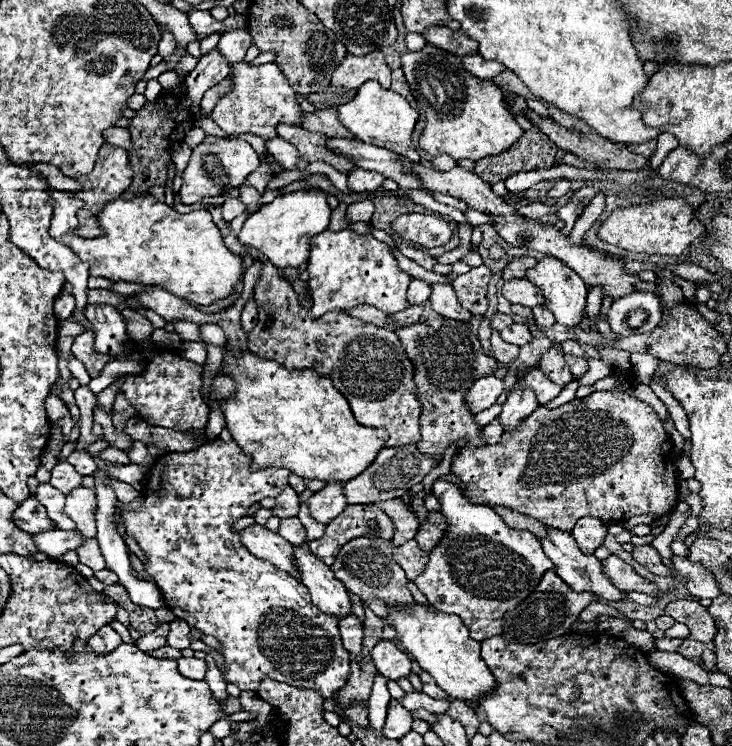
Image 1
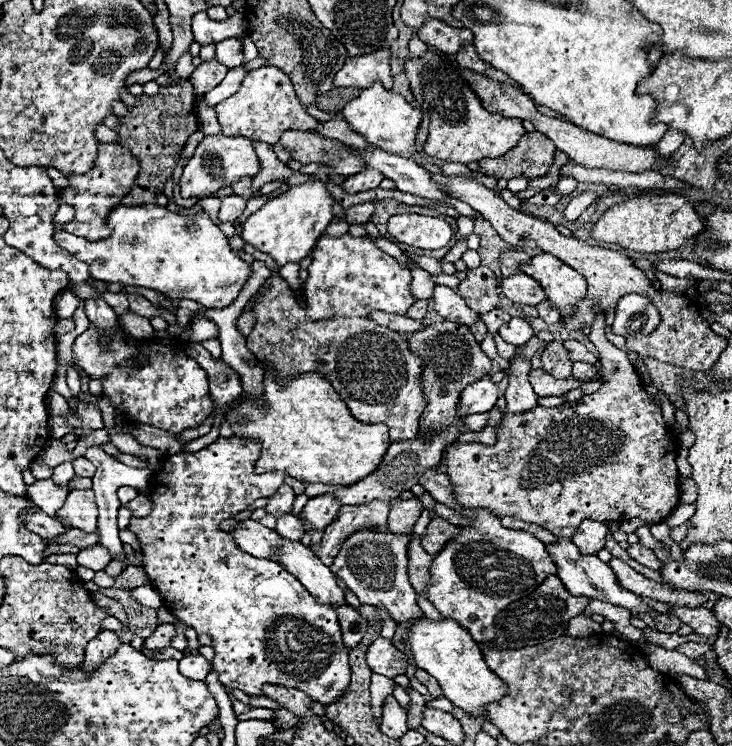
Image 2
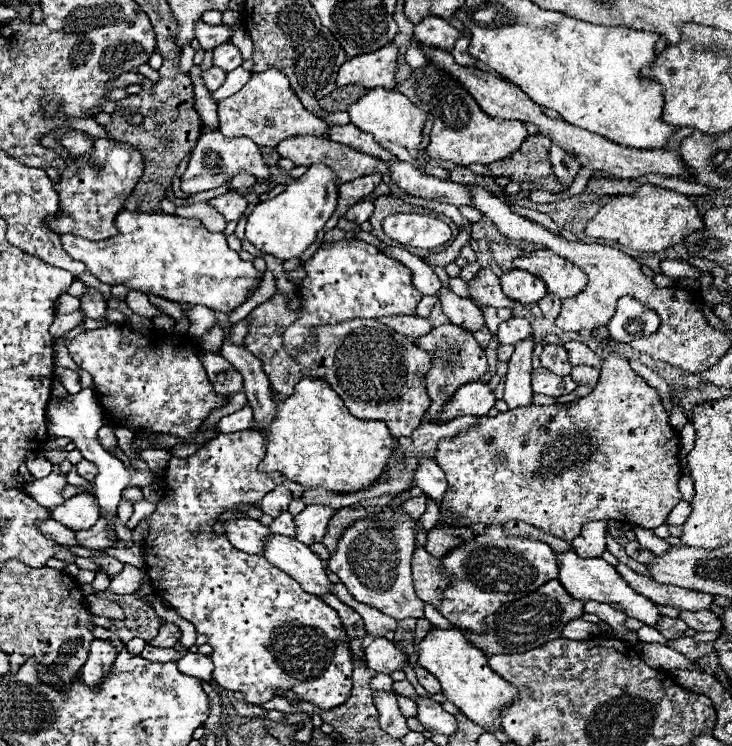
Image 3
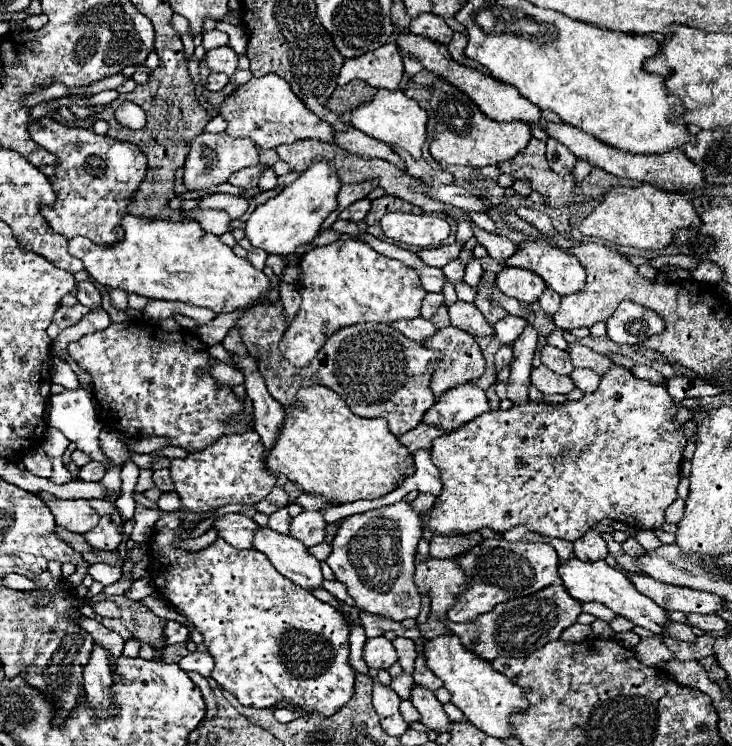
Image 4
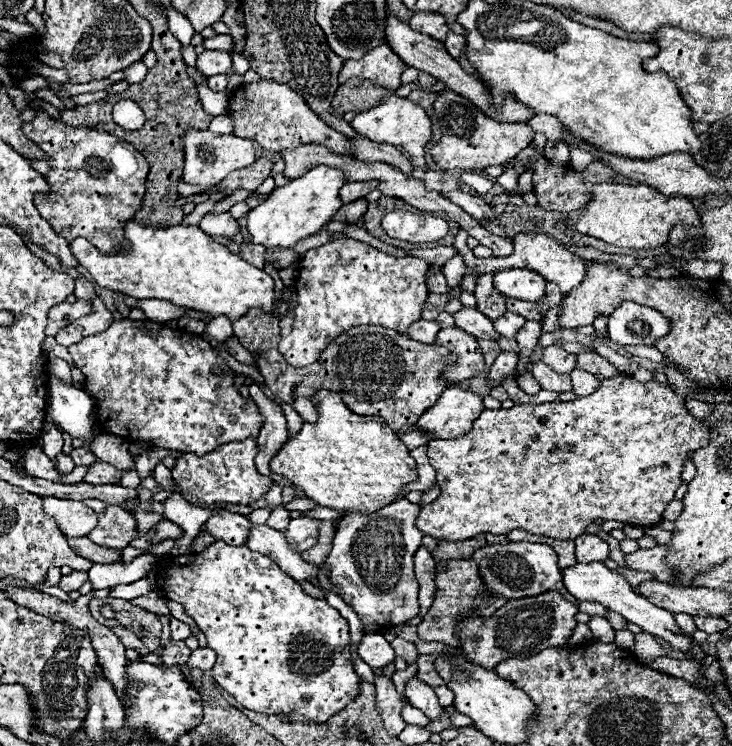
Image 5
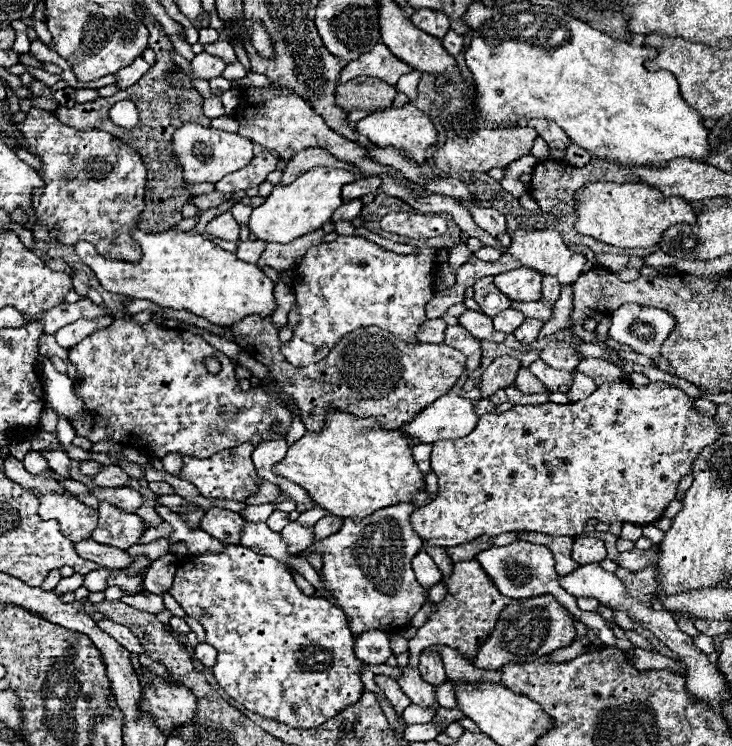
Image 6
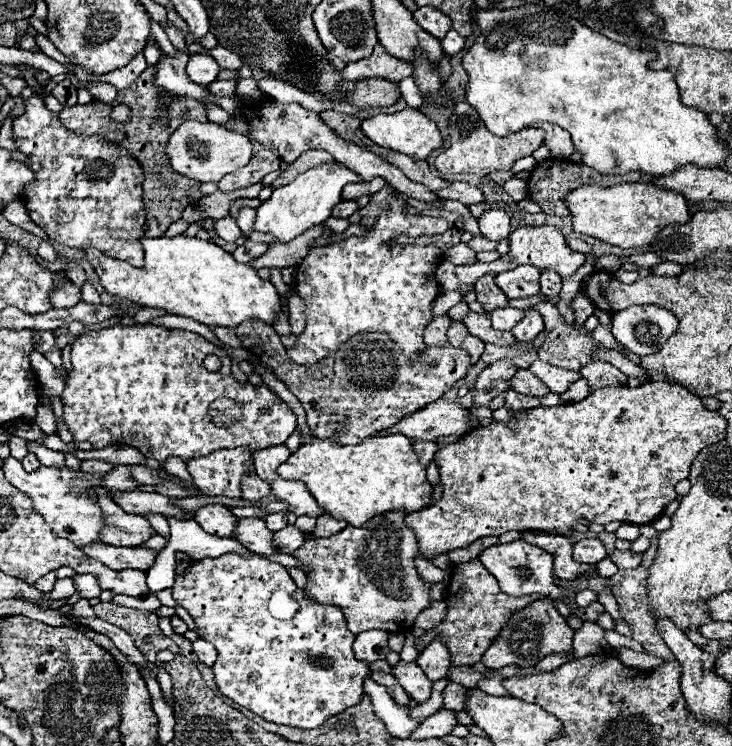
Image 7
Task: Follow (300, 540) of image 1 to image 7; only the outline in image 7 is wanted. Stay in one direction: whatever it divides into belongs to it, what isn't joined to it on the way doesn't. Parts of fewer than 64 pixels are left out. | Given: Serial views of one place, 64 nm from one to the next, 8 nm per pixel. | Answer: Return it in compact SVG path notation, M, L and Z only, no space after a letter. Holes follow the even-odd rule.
M278 512L278 514L268 514L268 516L266 516L266 526L268 526L272 532L282 530L286 524L288 524L288 520L286 520L286 514L284 514L284 512Z

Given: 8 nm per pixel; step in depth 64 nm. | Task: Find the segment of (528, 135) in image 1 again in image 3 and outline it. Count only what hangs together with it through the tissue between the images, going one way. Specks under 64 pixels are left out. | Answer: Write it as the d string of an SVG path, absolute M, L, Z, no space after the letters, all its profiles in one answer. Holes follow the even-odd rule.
M542 134L528 136L518 152L504 158L502 162L492 162L488 168L492 170L492 176L506 176L514 182L534 182L538 190L544 192L564 192L562 182L554 176L552 164L548 160L548 148L550 140Z

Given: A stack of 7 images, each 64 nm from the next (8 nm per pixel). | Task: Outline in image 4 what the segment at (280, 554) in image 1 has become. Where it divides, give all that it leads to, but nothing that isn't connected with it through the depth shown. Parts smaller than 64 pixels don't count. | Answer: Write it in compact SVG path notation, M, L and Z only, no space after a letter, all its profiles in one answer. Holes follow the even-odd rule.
M226 514L214 522L214 528L218 530L218 538L224 538L230 546L250 550L258 524L244 514Z

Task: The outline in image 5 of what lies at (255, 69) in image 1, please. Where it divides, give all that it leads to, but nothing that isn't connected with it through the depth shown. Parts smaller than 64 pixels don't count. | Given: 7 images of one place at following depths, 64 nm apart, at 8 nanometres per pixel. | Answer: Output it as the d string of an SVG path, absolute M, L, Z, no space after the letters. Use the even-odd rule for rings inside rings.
M260 80L260 82L238 88L234 92L234 98L230 100L228 116L234 120L236 136L254 140L270 152L294 150L296 146L302 146L304 142L320 142L322 146L336 150L336 154L352 154L352 158L354 158L348 138L344 134L332 130L330 126L326 126L318 118L318 114L314 114L310 110L310 106L286 84L278 84L272 80Z

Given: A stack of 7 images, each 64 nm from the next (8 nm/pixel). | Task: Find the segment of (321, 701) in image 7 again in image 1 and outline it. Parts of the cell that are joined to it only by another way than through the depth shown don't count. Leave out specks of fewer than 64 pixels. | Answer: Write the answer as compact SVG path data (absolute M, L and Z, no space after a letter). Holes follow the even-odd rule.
M210 442L210 444L200 446L198 450L192 450L192 452L166 454L150 470L150 476L146 480L146 488L148 490L144 490L144 506L138 512L124 512L124 516L122 516L124 518L124 526L126 526L126 532L130 536L134 536L136 542L140 544L140 548L144 550L144 554L146 554L146 566L144 568L154 578L156 586L160 588L160 592L164 596L164 604L168 608L172 608L172 610L190 612L190 614L176 614L176 616L180 620L188 622L190 628L200 630L202 634L210 634L210 636L214 636L220 642L218 652L224 656L224 676L222 678L228 684L236 684L240 690L256 692L256 686L260 684L260 678L276 678L276 682L288 682L290 686L308 686L310 690L316 690L316 692L324 694L324 700L328 700L344 686L344 682L348 680L348 674L350 674L350 666L348 666L350 652L342 646L340 632L338 632L338 618L332 618L332 616L324 614L322 610L318 610L310 602L308 588L300 580L292 578L290 574L284 574L284 570L272 566L270 562L258 560L252 554L248 554L248 550L240 544L240 536L230 530L230 524L236 522L238 518L242 518L252 504L256 504L262 498L268 498L268 496L276 498L284 490L284 486L288 486L290 470L286 470L286 468L266 468L266 470L252 472L250 464L252 464L252 456L244 454L244 450L240 450L240 446L236 446L236 442Z

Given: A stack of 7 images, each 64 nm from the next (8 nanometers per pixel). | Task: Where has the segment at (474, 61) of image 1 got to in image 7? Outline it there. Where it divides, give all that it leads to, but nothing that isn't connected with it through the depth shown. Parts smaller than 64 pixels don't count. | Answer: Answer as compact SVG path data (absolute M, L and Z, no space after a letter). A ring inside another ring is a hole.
M450 30L440 42L442 42L442 50L452 56L464 48L464 38L460 34L456 34L456 30Z

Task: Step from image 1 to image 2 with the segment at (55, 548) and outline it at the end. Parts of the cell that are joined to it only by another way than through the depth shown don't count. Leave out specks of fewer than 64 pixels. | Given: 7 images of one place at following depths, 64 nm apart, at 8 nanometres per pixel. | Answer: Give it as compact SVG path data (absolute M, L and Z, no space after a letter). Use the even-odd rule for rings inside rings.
M70 528L66 534L62 534L60 538L56 540L46 540L48 546L52 544L72 544L72 546L78 546L78 548L90 548L90 546L96 546L100 544L100 538L96 532L82 532L82 530L76 530L76 528Z

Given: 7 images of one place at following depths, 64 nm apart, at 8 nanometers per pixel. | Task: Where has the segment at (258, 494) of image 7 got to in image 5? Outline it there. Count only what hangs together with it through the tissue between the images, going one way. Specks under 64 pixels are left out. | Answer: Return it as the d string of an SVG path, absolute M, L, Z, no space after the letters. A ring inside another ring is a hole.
M278 484L270 486L268 492L264 494L264 498L258 498L256 502L250 502L248 506L250 508L264 508L264 506L270 506L270 508L278 508L282 504L282 488Z

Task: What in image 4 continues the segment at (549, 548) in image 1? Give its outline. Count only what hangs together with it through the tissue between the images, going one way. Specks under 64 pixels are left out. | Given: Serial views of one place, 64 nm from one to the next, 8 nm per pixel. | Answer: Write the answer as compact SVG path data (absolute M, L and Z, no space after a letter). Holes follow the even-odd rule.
M570 558L568 562L560 564L560 576L564 580L564 588L568 590L568 594L572 598L576 598L580 602L600 602L600 604L608 606L610 610L614 610L618 616L624 616L630 622L634 622L634 626L646 628L654 634L662 634L664 624L670 622L670 616L664 608L660 608L650 598L646 598L644 594L634 590L632 582L618 568L608 566L604 560L580 562L578 558Z

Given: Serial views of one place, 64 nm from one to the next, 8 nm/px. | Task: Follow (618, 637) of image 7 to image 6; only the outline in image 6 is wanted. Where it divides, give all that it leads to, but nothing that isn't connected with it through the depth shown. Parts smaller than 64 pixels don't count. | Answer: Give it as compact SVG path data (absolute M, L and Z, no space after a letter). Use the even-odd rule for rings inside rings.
M516 540L508 546L492 546L486 552L480 552L476 556L476 560L482 564L482 568L486 570L486 574L492 578L492 582L496 584L496 588L508 596L508 598L532 598L532 596L544 596L544 594L552 594L562 606L566 606L578 620L582 620L586 626L590 626L598 638L606 644L606 646L614 646L616 644L616 634L606 626L604 618L592 612L584 612L576 606L576 598L572 594L568 594L560 584L558 584L558 574L554 570L554 556L546 546L538 546L538 544L530 544L524 540Z

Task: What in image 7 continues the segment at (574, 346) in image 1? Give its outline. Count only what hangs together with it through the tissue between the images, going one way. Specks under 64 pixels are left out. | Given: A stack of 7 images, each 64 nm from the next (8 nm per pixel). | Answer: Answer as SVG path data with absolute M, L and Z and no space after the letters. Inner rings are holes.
M596 360L596 362L582 366L580 374L592 390L604 388L604 386L624 386L628 382L626 374L622 374L616 366L602 362L602 360Z

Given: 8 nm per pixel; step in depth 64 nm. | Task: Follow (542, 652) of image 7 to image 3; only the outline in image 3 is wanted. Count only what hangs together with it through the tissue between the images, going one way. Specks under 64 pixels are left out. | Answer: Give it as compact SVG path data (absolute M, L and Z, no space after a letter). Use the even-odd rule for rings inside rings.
M552 580L524 598L500 606L500 610L496 610L486 618L484 634L474 634L470 630L464 630L464 634L468 634L468 640L474 646L480 646L480 650L484 650L488 658L492 654L520 654L524 650L532 650L536 646L560 638L562 628L568 622L580 618L582 614L584 614L584 602L572 598L558 580ZM426 604L424 606L424 616L430 620L430 624L434 624L434 626L452 626L452 622L450 620L446 620L434 606L430 606L430 604Z

